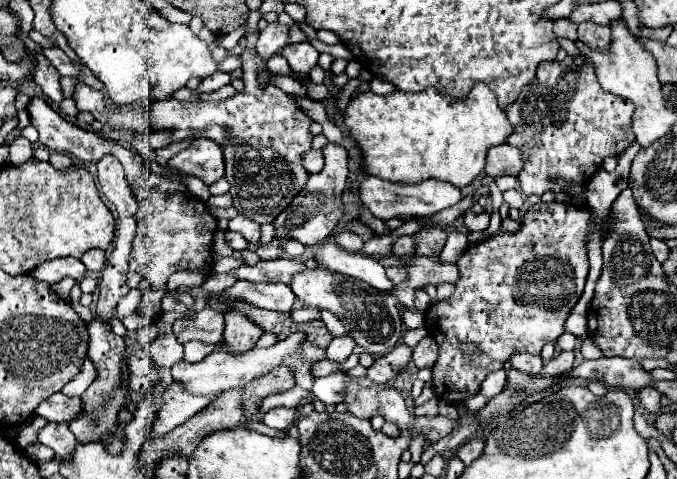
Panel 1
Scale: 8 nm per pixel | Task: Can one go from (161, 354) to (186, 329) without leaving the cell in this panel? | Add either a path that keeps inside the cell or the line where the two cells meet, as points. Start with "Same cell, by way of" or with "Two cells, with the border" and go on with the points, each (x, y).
Two cells, with the border (182, 316), (173, 323), (173, 331), (174, 336), (177, 336), (178, 342), (180, 342), (180, 344), (183, 345)

